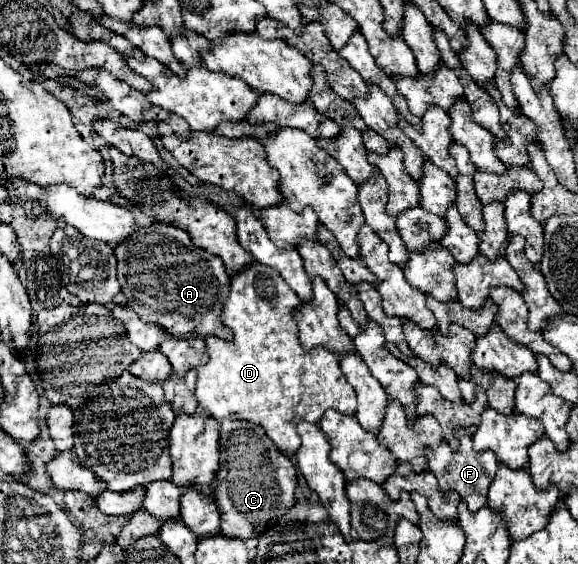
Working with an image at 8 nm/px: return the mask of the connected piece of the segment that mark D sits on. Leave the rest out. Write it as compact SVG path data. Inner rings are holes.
M252 263L252 267L240 271L232 277L230 297L222 309L222 323L234 333L234 341L222 341L218 337L206 337L206 349L210 361L204 367L198 367L198 383L196 397L204 415L222 419L244 419L254 425L264 427L266 435L274 441L280 453L292 457L300 447L300 435L296 431L296 423L308 421L318 423L328 409L336 409L344 415L354 415L356 411L356 393L348 381L342 379L340 357L330 353L328 349L320 351L304 351L298 341L298 327L294 327L294 319L290 319L290 311L298 307L298 295L282 281L278 271Z

